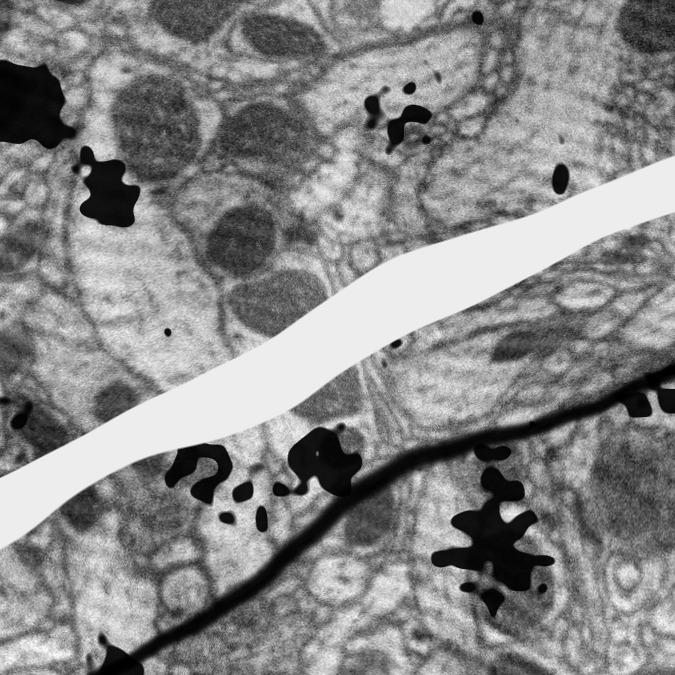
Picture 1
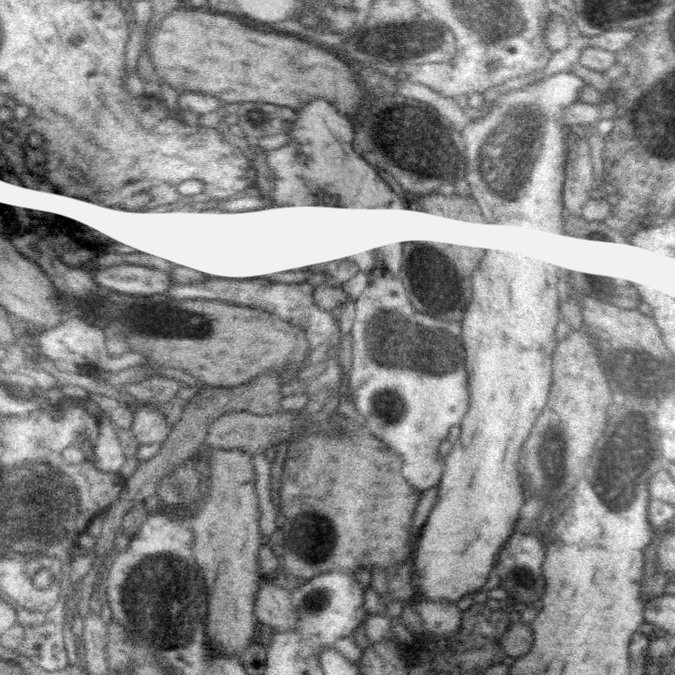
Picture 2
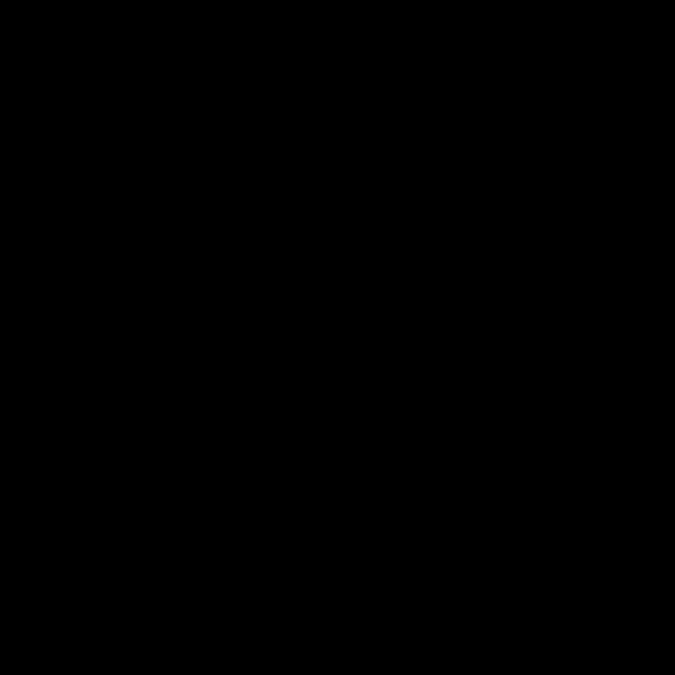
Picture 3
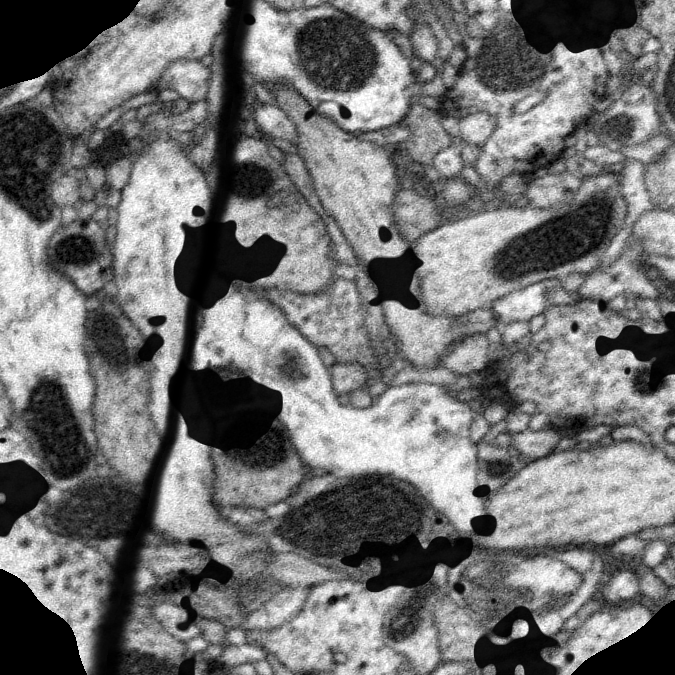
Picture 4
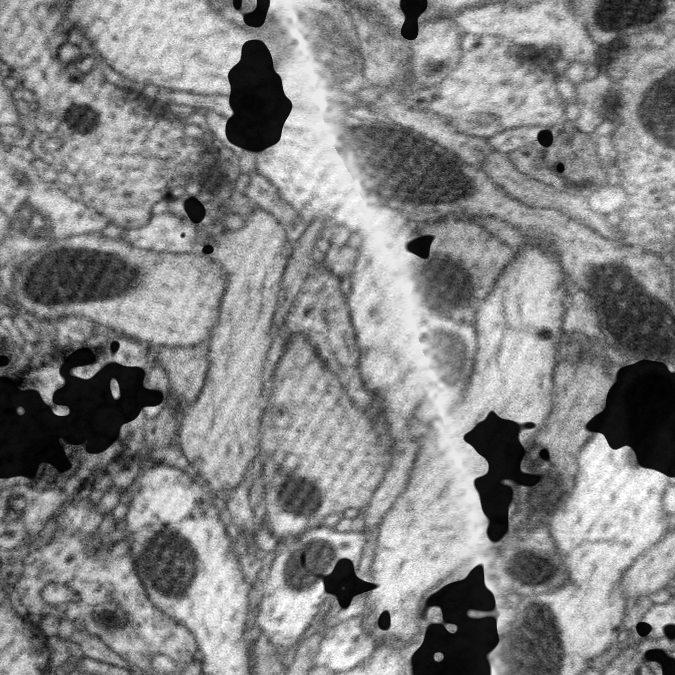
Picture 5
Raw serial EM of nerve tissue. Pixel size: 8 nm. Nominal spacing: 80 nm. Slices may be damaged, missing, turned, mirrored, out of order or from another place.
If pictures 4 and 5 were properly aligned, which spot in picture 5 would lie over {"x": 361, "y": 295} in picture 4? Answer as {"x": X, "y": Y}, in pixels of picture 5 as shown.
{"x": 280, "y": 330}

